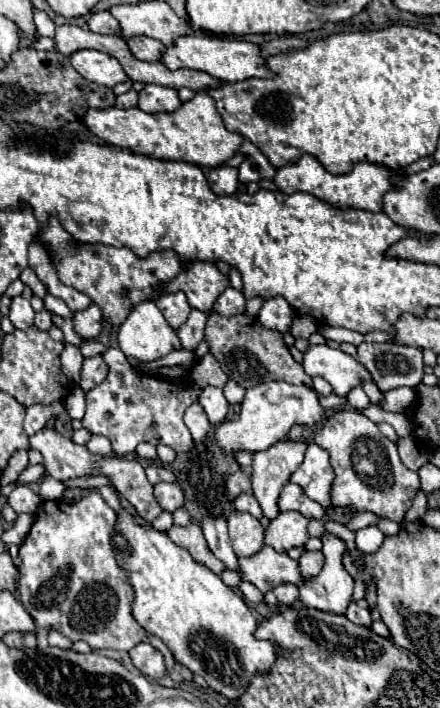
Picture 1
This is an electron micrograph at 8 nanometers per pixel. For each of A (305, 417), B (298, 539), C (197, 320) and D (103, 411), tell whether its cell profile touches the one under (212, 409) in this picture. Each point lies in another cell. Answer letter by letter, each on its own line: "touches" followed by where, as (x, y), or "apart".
A: touches (220, 423)
B: apart
C: apart
D: touches (205, 386)

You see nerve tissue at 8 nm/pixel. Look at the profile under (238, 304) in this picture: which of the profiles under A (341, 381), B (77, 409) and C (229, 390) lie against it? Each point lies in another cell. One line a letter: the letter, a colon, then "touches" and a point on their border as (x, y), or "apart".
A: apart
B: apart
C: apart

